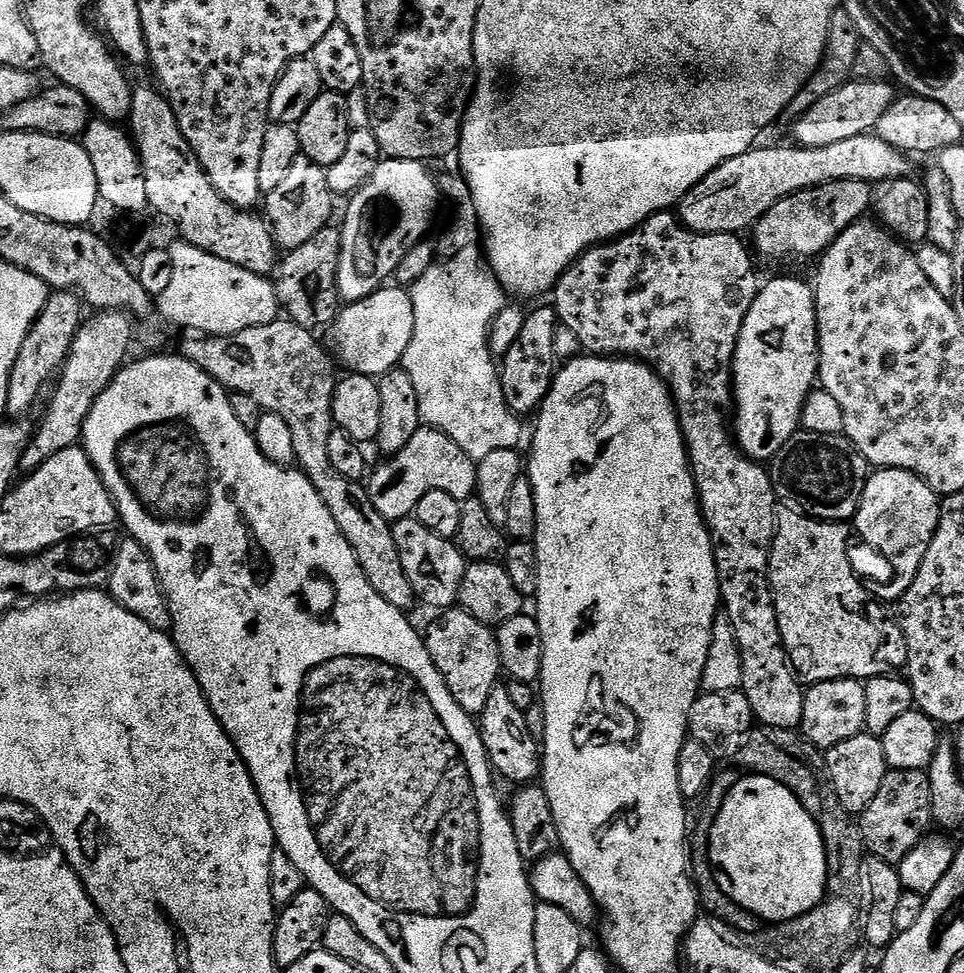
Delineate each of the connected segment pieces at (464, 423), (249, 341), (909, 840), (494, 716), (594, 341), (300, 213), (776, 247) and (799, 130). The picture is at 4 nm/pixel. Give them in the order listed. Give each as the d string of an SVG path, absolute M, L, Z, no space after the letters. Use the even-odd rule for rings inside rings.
M479 247L470 250L462 250L462 254L458 254L454 258L443 262L436 262L432 268L432 273L424 272L417 280L416 285L411 285L410 295L414 302L414 338L410 342L410 346L406 346L406 354L402 361L402 369L410 376L414 382L415 393L418 394L418 406L420 407L421 421L429 428L437 428L442 434L446 434L454 442L458 442L458 446L462 446L462 450L466 450L466 454L471 460L479 462L482 458L486 458L486 454L491 454L493 450L506 450L507 448L519 449L520 445L520 420L521 417L517 413L512 412L508 408L506 398L502 394L502 386L500 385L500 374L498 371L497 361L494 359L491 350L488 348L489 328L498 314L506 305L506 288L492 272L492 268L488 265L485 253Z
M277 318L273 324L254 326L233 336L200 334L195 338L188 338L192 340L185 342L182 355L185 360L194 362L194 366L210 374L210 378L214 378L229 393L237 392L254 398L254 402L258 402L258 406L265 412L278 414L278 418L282 418L282 422L290 426L290 434L294 437L296 464L310 478L314 490L318 490L318 498L326 502L326 510L334 514L334 522L338 522L338 530L346 534L346 542L350 542L370 586L374 586L374 590L378 590L378 594L382 594L382 598L386 598L390 606L401 610L411 609L417 603L416 592L410 586L410 578L406 578L406 570L402 570L402 558L398 558L398 546L394 546L392 524L382 518L382 514L378 514L374 502L370 502L367 487L359 480L342 478L342 474L338 474L338 470L334 470L330 462L329 443L334 427L332 407L338 383L337 365L329 349L321 341L320 345L312 336L315 336L313 329L298 326L287 318Z
M897 768L889 770L886 778L882 778L882 787L879 788L874 802L870 802L870 806L866 806L866 810L860 813L858 823L865 849L879 860L899 866L914 850L914 846L929 835L934 824L927 771Z
M498 686L490 694L490 702L478 717L480 737L484 749L488 752L488 762L497 773L500 772L512 783L512 786L531 784L542 772L542 744L530 734L530 726L526 726L524 712L514 706L514 698L510 698L507 687Z
M675 211L655 212L644 224L639 224L628 235L618 240L610 240L607 244L598 244L579 256L568 271L564 272L554 285L554 307L561 325L578 338L581 349L585 353L605 358L631 358L639 360L655 370L672 393L672 401L676 404L676 417L680 419L680 429L684 435L684 445L688 451L688 465L692 467L692 477L696 483L696 494L700 497L700 512L704 516L704 524L712 535L712 549L716 559L716 569L720 579L720 598L723 611L730 618L734 626L736 641L742 654L742 682L740 688L750 698L750 710L754 710L757 721L765 724L765 729L786 728L799 729L802 722L802 706L804 705L805 689L801 681L792 670L788 659L788 651L784 649L782 634L776 617L776 607L772 601L772 585L768 582L768 554L772 551L772 543L776 537L776 514L778 511L778 497L772 485L772 473L763 463L752 460L740 450L734 435L734 393L732 390L732 363L738 346L738 338L742 330L742 322L746 322L746 314L750 314L750 306L754 302L758 291L756 284L756 268L752 265L753 253L749 245L743 244L741 237L736 234L702 234L691 232L680 222Z
M302 154L294 158L285 180L275 190L270 190L262 200L262 212L272 226L273 239L277 245L284 250L306 246L306 242L310 242L318 230L333 223L332 200L334 193L330 190L328 170Z
M830 180L817 188L795 192L770 206L770 210L766 210L764 217L754 225L751 243L755 255L765 256L768 260L819 258L851 224L865 219L867 212L864 211L867 208L869 211L873 204L873 189L861 180Z
M849 80L838 90L826 94L826 98L814 102L808 113L791 125L796 139L793 141L802 148L821 148L834 146L834 142L846 142L846 138L869 135L898 98L898 92L890 85L888 80Z

